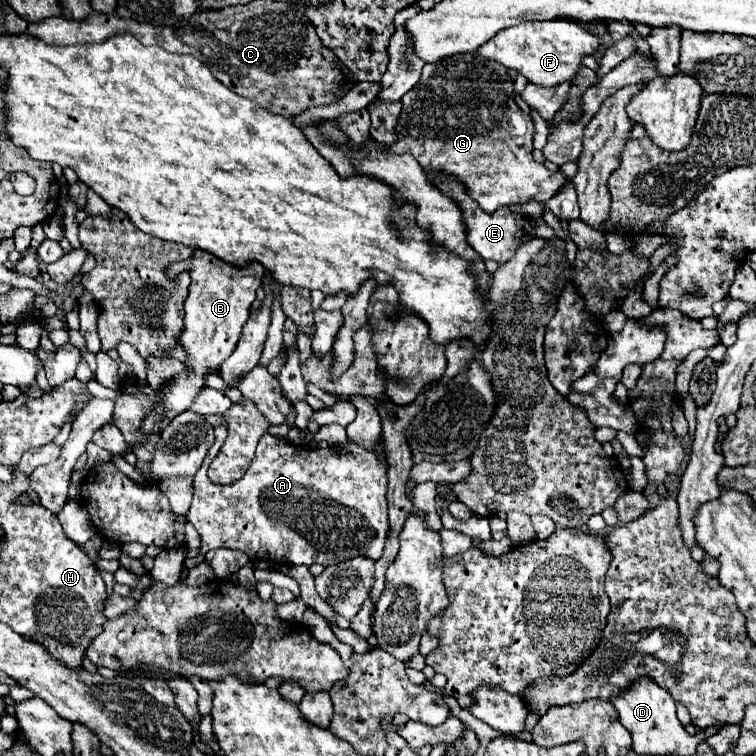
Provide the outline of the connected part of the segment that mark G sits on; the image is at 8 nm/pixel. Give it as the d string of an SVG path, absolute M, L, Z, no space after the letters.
M457 53L457 57L447 57L445 61L437 61L437 65L425 65L421 81L401 99L401 103L403 111L397 121L399 139L393 145L383 147L397 155L411 153L423 169L443 171L461 179L467 193L483 211L493 213L499 207L527 201L547 203L567 183L567 177L561 171L553 173L533 159L533 121L515 103L513 79L497 61L489 61L479 53Z

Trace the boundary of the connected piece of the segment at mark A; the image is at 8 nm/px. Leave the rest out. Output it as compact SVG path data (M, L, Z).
M265 433L259 439L257 445L257 453L255 459L251 463L251 467L247 469L247 473L243 475L241 481L237 481L237 487L221 487L215 485L207 479L207 467L209 467L211 459L205 457L201 469L195 475L193 481L193 503L187 511L187 521L193 523L193 527L199 531L201 535L201 551L207 553L211 549L219 549L219 547L227 547L227 549L239 549L243 553L247 553L251 559L255 561L269 561L273 559L273 563L293 563L293 565L311 565L311 563L319 563L319 565L333 565L357 555L365 555L371 559L379 559L383 555L383 547L385 547L385 539L389 533L389 521L387 521L387 473L385 473L385 465L381 461L377 461L377 457L371 451L365 451L361 445L357 443L345 443L345 445L337 445L337 447L327 447L327 449L307 449L305 445L291 445L285 439L279 437L271 437L269 433Z

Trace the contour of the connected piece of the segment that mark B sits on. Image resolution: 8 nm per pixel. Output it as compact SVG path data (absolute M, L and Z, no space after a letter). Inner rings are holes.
M199 249L193 251L191 259L187 261L187 269L191 271L191 289L185 299L185 317L183 329L179 333L179 343L185 351L185 367L187 373L173 375L167 385L161 389L163 393L163 419L155 423L151 435L155 435L155 445L161 437L161 431L177 417L179 413L187 411L193 403L193 397L207 387L205 377L219 369L225 357L237 347L237 337L241 337L241 327L249 319L251 305L255 301L255 291L263 283L263 267L259 263L251 263L243 269L229 265L215 255L207 255Z

